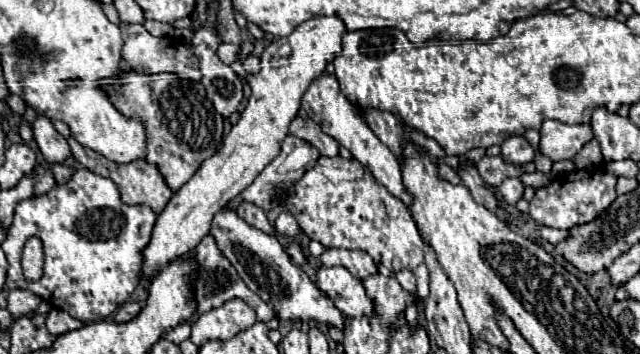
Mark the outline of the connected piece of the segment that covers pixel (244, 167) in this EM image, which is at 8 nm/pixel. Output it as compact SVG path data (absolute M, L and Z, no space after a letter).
M317 16L265 48L261 54L261 70L255 76L247 76L251 96L239 122L223 140L221 150L199 166L193 178L173 194L165 210L157 216L151 242L147 250L143 250L143 276L153 276L169 262L189 254L201 238L209 234L213 216L227 206L231 198L239 196L279 154L279 146L287 136L291 120L299 112L303 94L309 84L325 72L327 64L341 54L341 38L345 32L347 28L337 16Z

